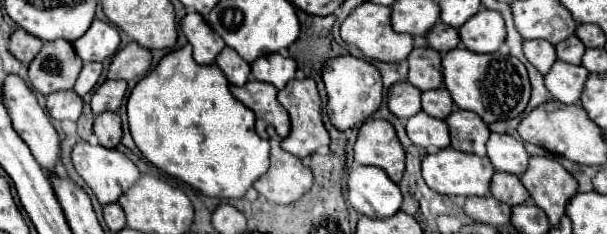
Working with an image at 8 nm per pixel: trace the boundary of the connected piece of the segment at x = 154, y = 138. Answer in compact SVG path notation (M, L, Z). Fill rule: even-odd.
M183 46L181 50L175 50L167 56L163 56L163 60L157 64L155 70L151 70L145 78L141 78L137 82L137 86L131 90L131 96L127 100L127 112L129 112L129 128L131 128L131 136L137 144L137 148L141 150L141 154L155 164L159 170L167 172L173 178L183 180L185 184L193 186L195 190L199 190L203 196L209 198L223 198L223 200L239 200L245 196L245 192L253 186L255 180L259 180L267 170L269 170L269 142L261 140L255 132L255 114L251 114L251 110L247 110L247 106L243 106L231 92L229 92L229 82L225 78L225 74L219 70L219 66L215 64L207 64L207 66L199 66L197 62L193 62L191 56L191 46Z

